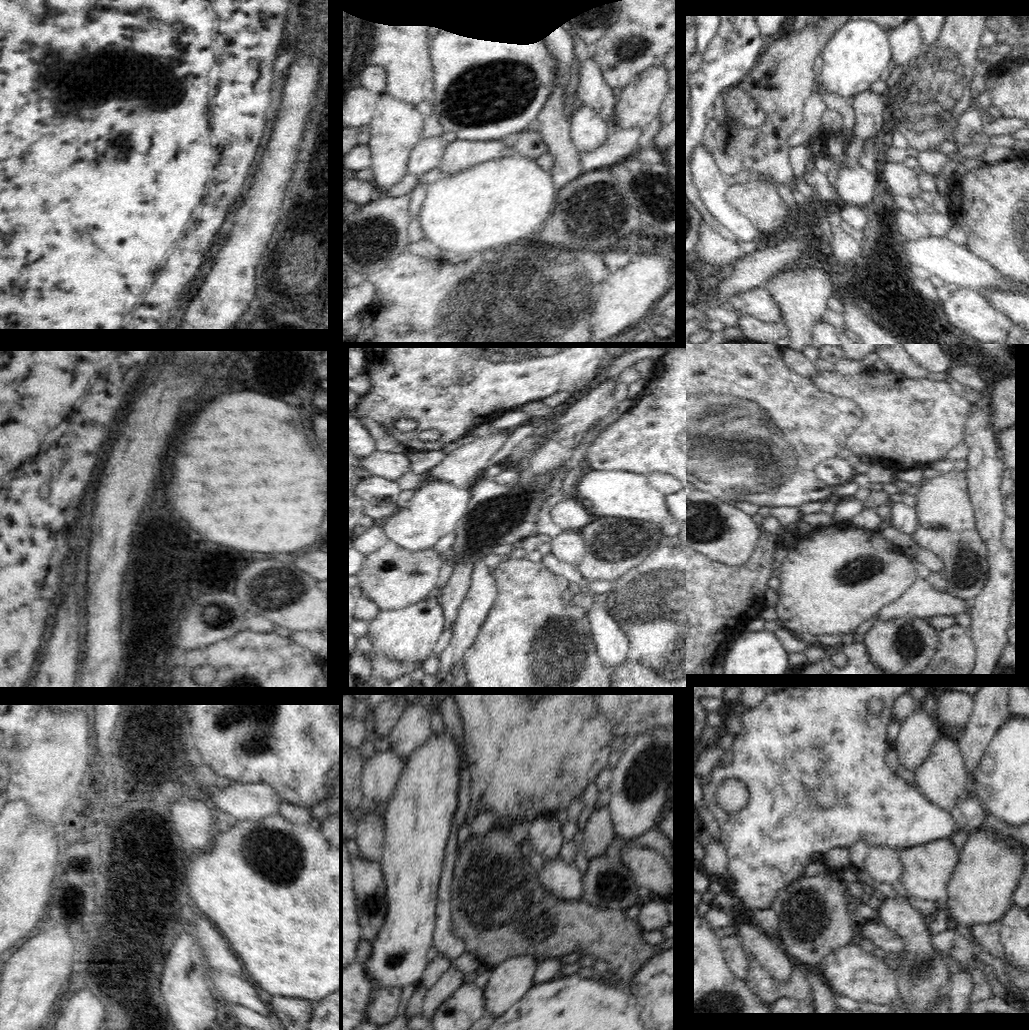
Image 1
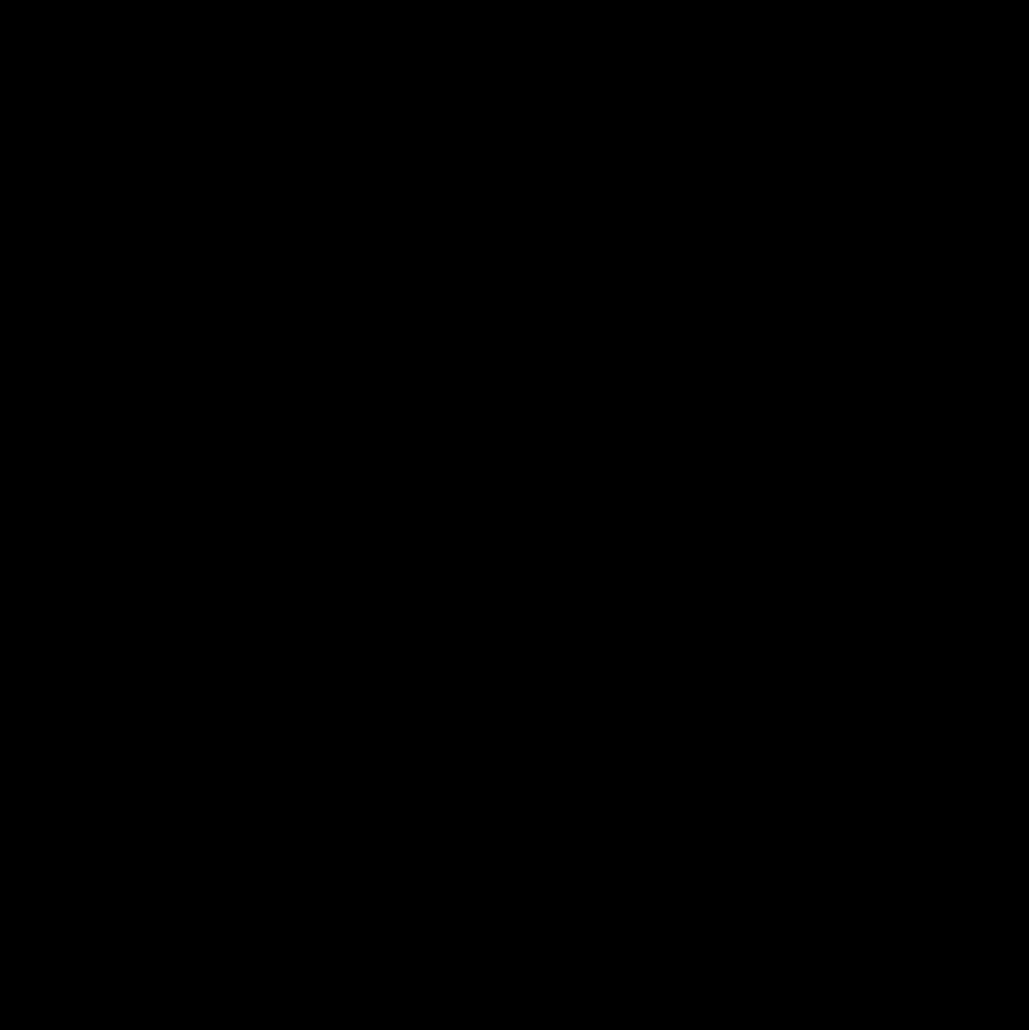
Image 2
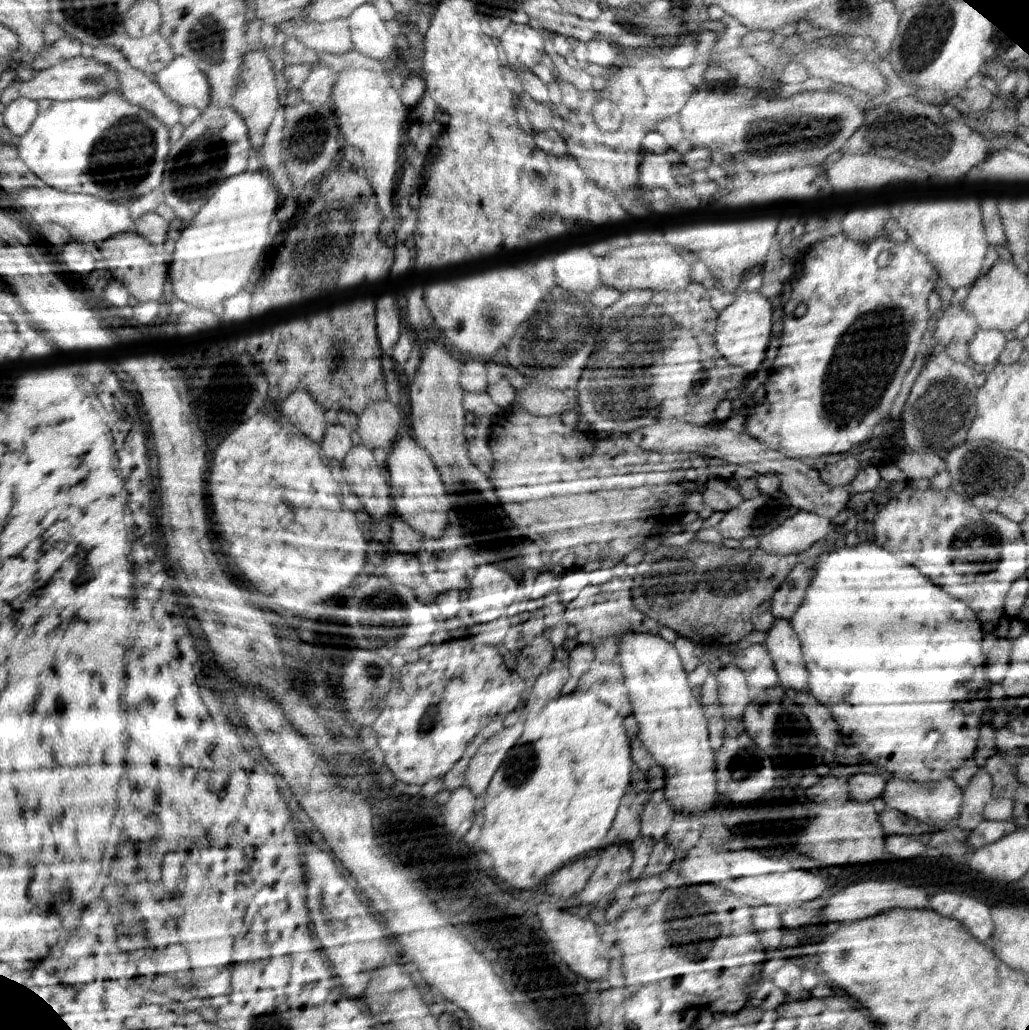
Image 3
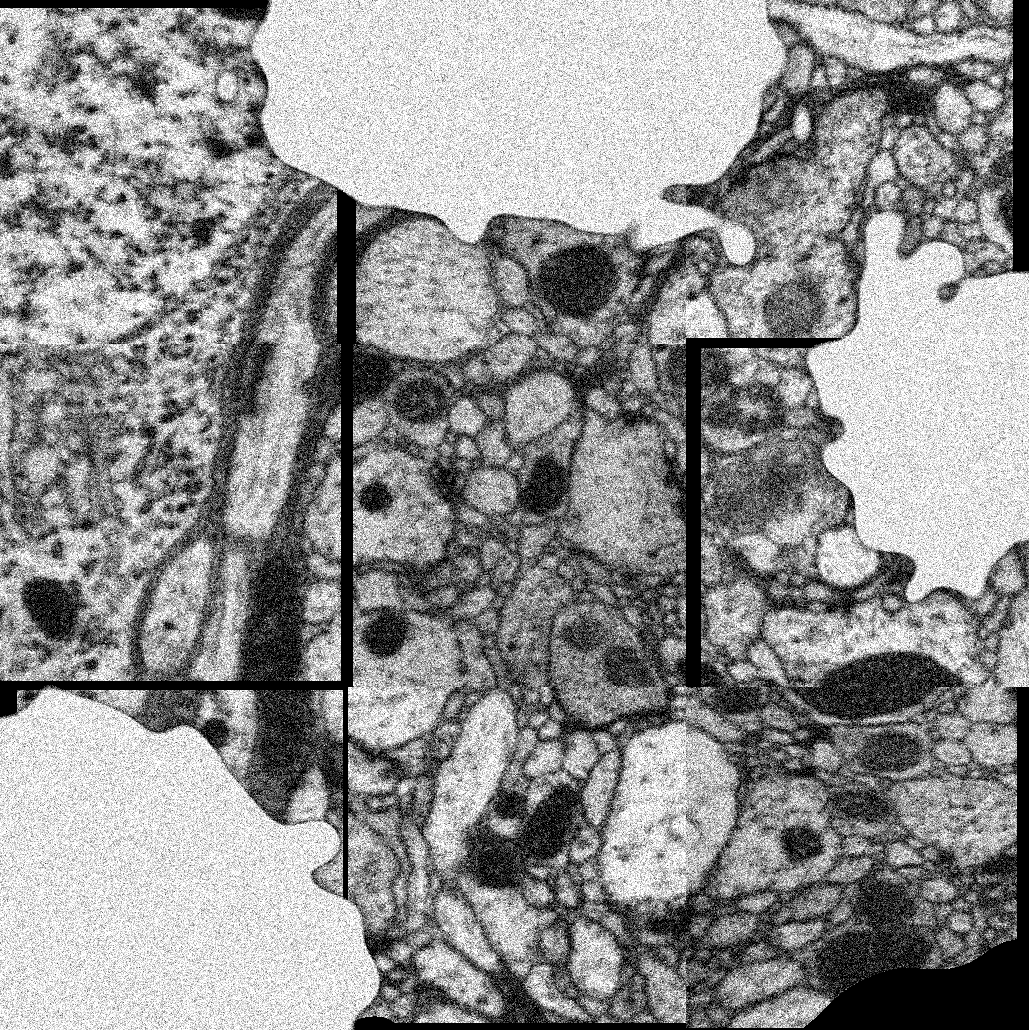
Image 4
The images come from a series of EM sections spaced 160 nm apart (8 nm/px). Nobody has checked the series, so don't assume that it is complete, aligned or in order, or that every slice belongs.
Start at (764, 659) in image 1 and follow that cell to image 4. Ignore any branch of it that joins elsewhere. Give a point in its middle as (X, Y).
(844, 558)

